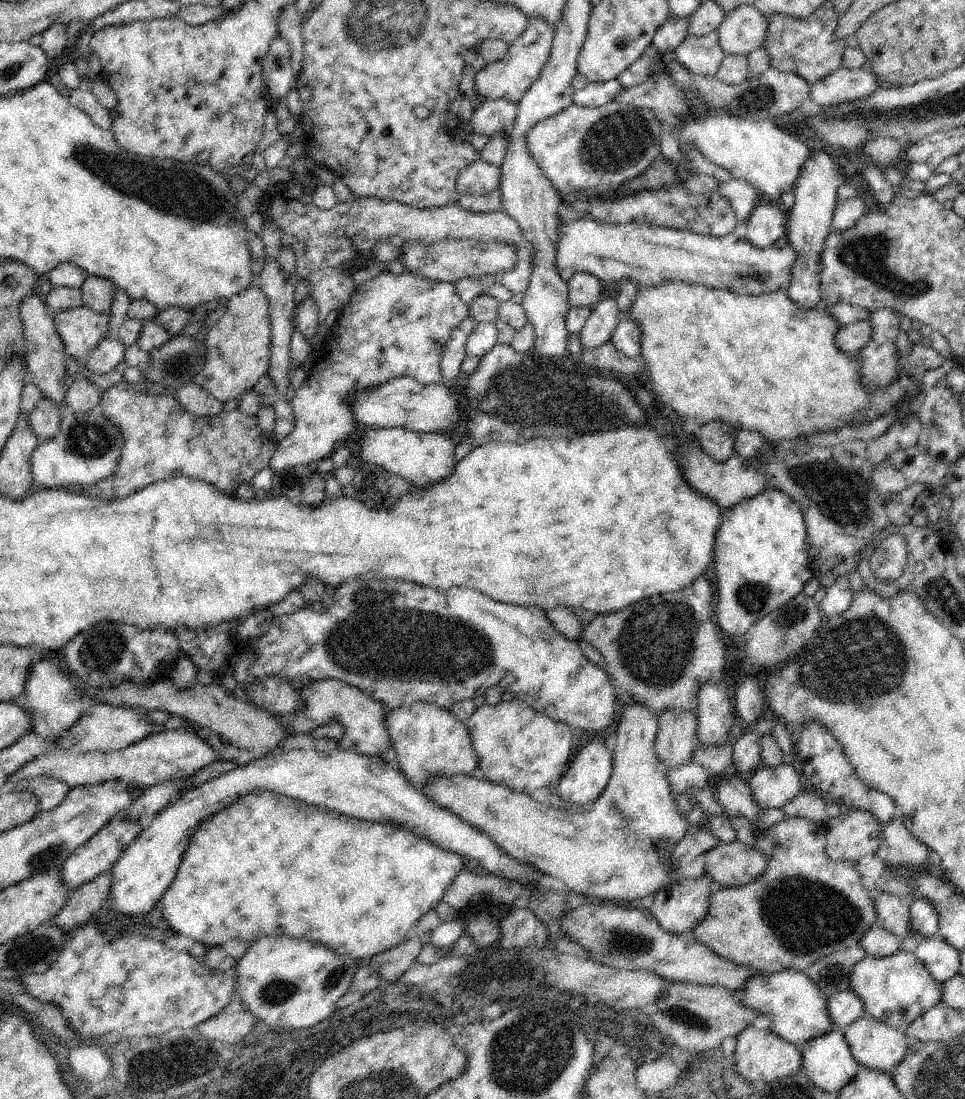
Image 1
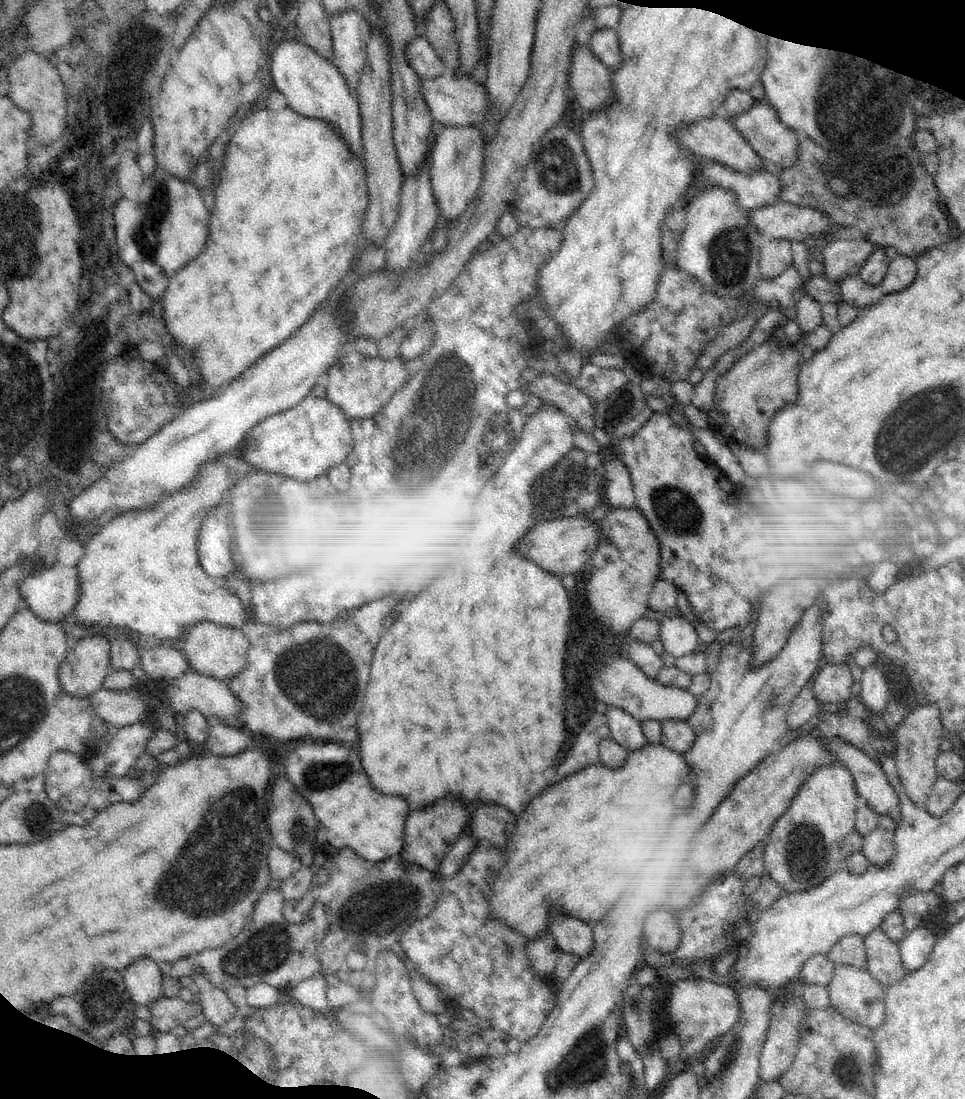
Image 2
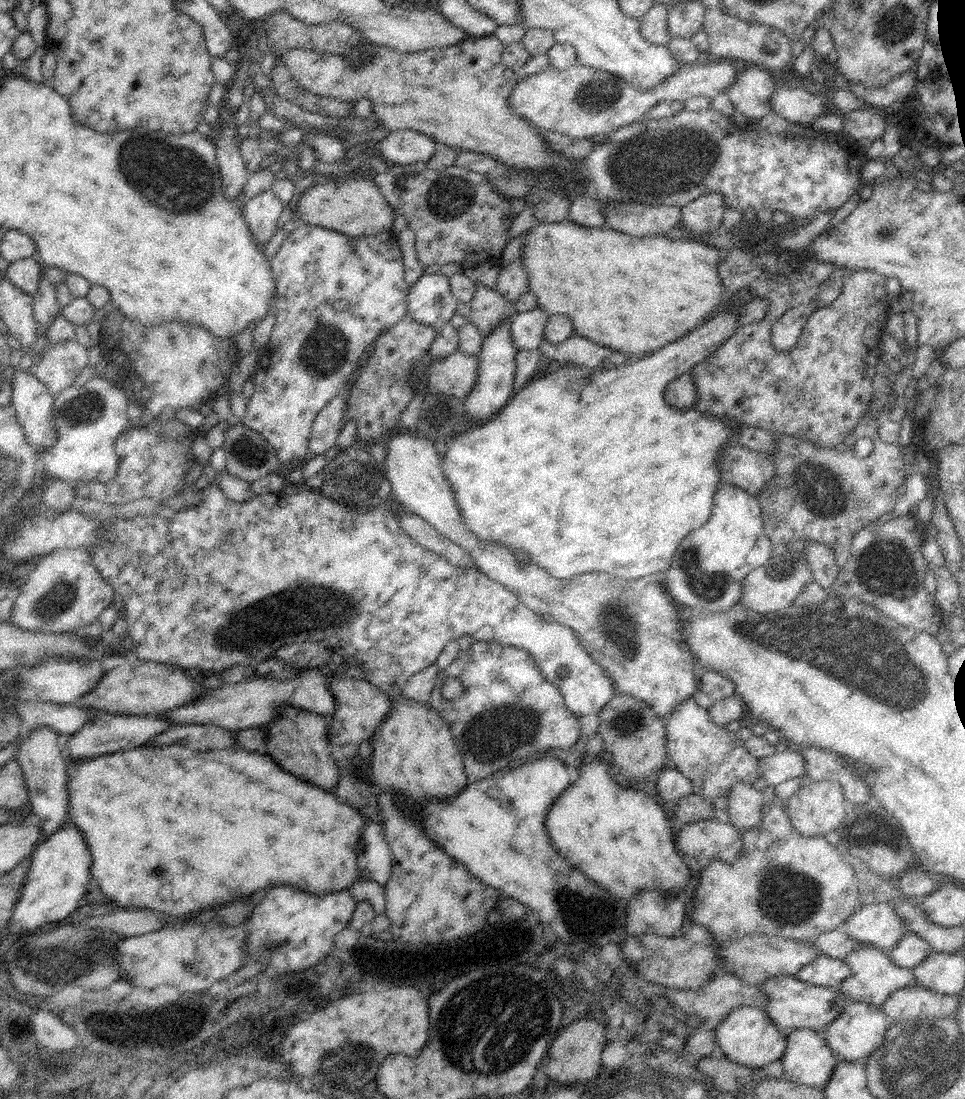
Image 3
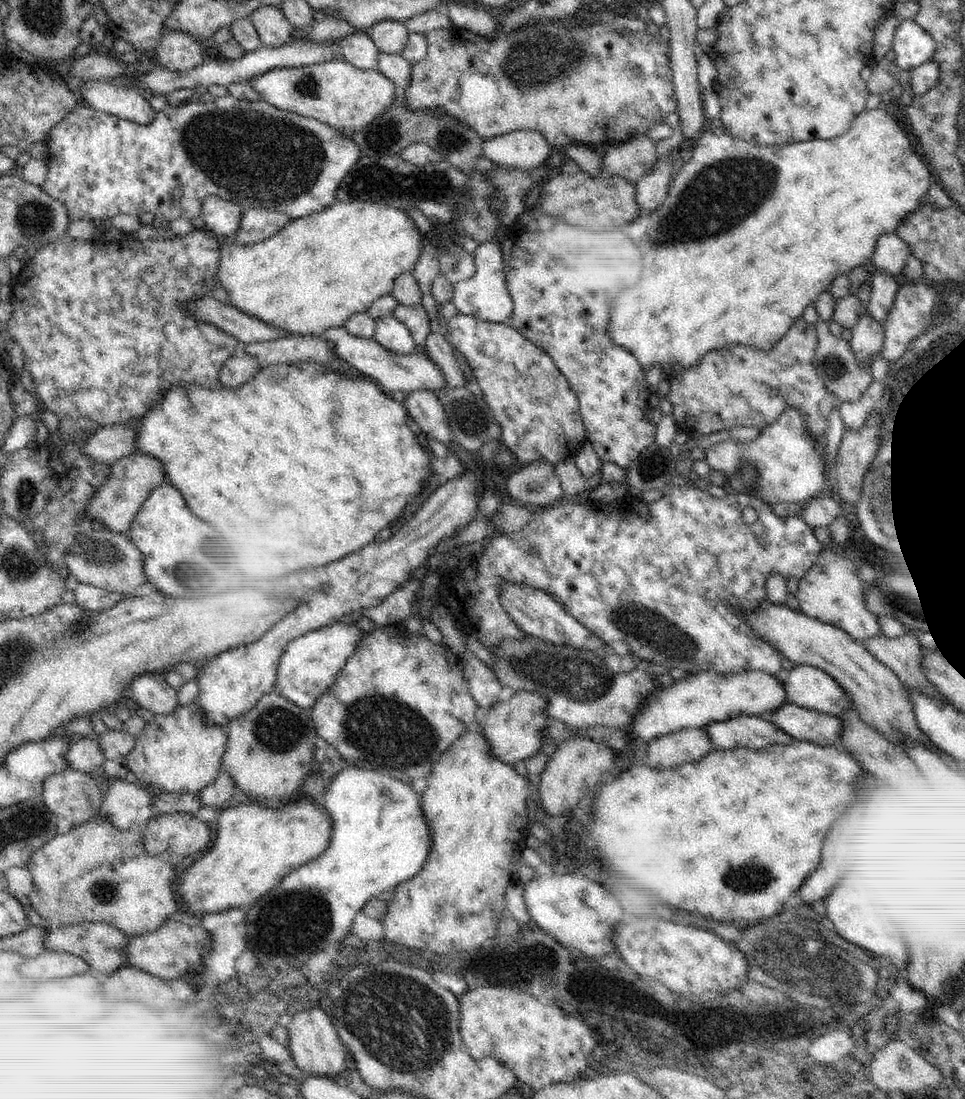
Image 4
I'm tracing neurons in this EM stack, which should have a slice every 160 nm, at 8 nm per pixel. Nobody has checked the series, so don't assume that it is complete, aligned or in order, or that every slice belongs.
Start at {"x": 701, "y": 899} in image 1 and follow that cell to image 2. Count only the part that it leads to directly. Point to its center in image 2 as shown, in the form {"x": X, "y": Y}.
{"x": 51, "y": 592}

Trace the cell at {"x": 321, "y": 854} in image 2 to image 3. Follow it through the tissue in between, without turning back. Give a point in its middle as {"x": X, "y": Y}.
{"x": 824, "y": 495}

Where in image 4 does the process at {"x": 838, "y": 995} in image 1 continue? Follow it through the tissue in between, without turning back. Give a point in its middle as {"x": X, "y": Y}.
{"x": 50, "y": 966}

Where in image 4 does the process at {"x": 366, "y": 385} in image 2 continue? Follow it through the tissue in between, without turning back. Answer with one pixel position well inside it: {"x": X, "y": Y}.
{"x": 514, "y": 729}

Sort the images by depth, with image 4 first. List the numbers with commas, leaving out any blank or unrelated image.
4, 3, 2, 1

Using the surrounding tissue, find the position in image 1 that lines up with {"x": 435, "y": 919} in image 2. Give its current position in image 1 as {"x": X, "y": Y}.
{"x": 839, "y": 444}

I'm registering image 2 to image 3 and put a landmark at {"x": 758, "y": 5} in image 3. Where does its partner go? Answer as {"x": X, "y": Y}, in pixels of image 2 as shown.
{"x": 824, "y": 1055}

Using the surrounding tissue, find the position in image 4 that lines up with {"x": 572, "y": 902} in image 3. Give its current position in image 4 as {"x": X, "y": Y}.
{"x": 325, "y": 899}

